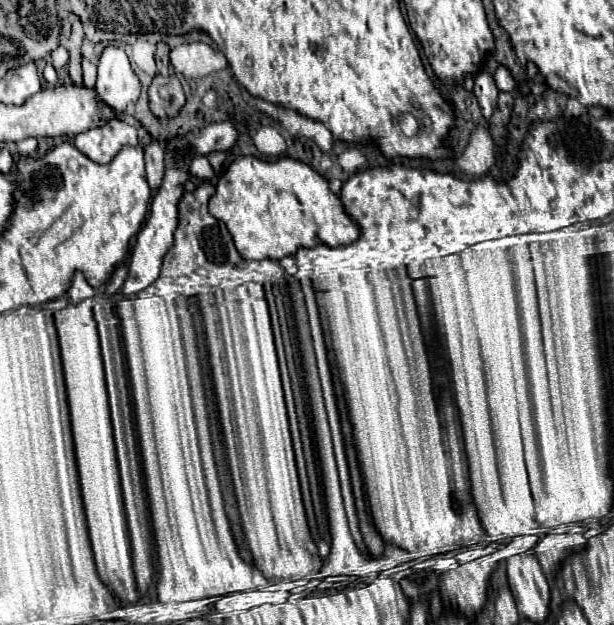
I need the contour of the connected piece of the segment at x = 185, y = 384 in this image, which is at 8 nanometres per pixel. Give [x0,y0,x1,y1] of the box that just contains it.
[115,295,265,604]

